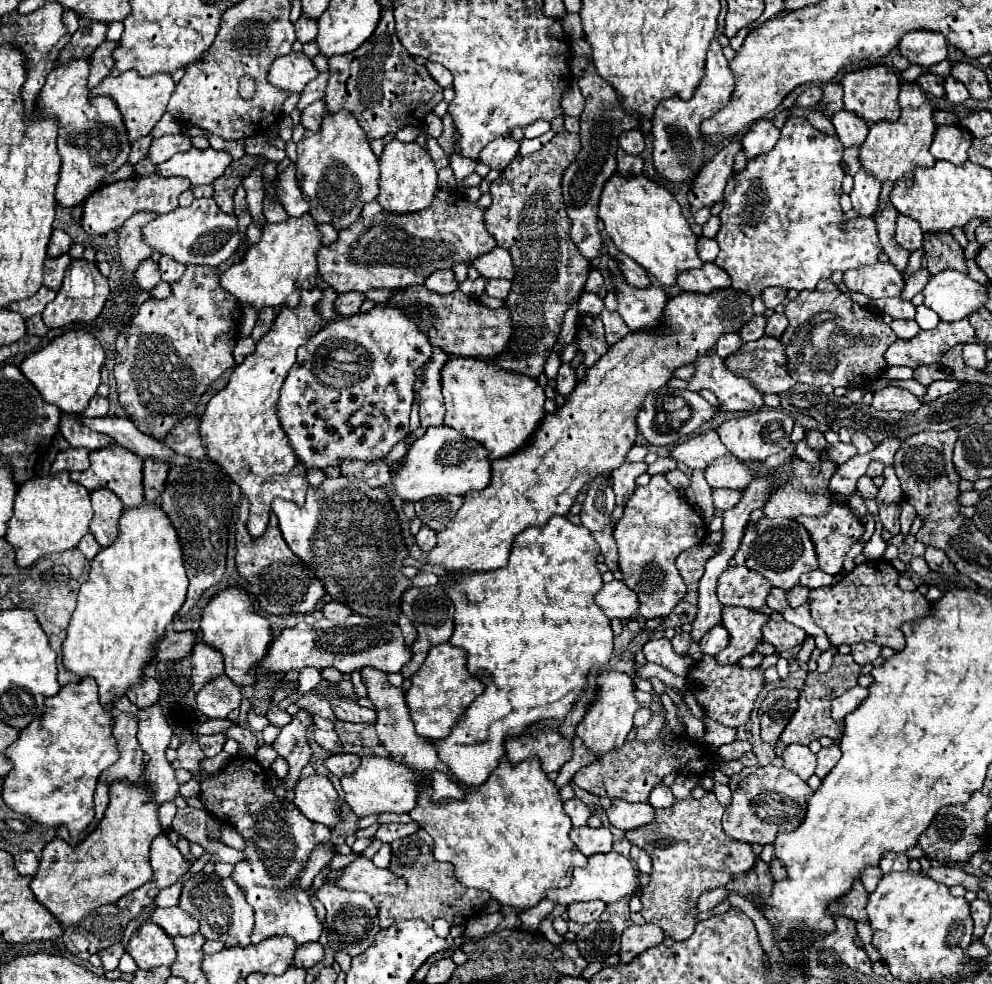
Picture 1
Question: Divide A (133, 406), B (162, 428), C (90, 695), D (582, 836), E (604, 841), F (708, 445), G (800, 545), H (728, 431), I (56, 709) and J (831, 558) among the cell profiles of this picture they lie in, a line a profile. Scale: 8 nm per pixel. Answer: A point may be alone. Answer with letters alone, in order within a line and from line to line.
A B
C I
D E
F
G
H
J

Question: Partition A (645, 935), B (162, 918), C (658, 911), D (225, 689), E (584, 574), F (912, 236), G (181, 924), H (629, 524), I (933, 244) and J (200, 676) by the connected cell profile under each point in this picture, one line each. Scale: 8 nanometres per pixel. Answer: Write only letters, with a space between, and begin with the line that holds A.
A
B G
C
D
E
F
H
I
J

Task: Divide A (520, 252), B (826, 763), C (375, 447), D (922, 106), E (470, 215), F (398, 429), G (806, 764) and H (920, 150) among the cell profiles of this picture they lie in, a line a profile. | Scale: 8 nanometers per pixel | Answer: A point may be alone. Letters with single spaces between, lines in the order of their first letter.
A
B
C F
D H
E
G

